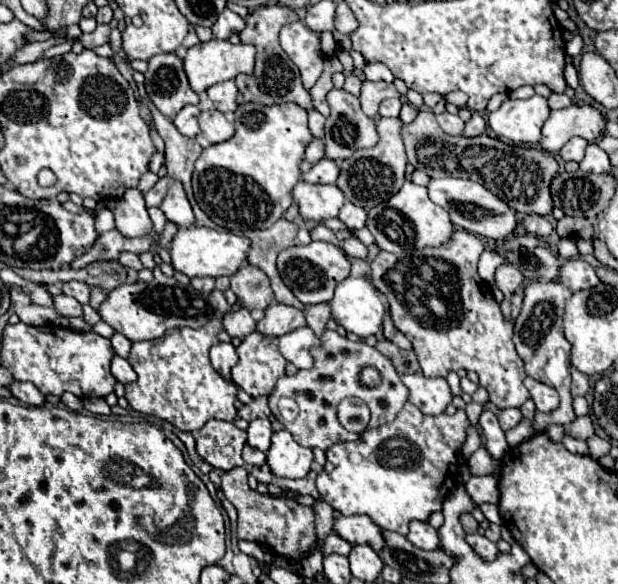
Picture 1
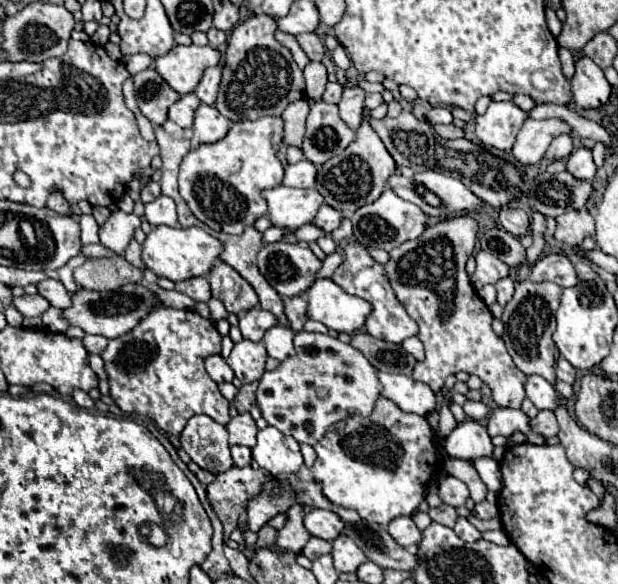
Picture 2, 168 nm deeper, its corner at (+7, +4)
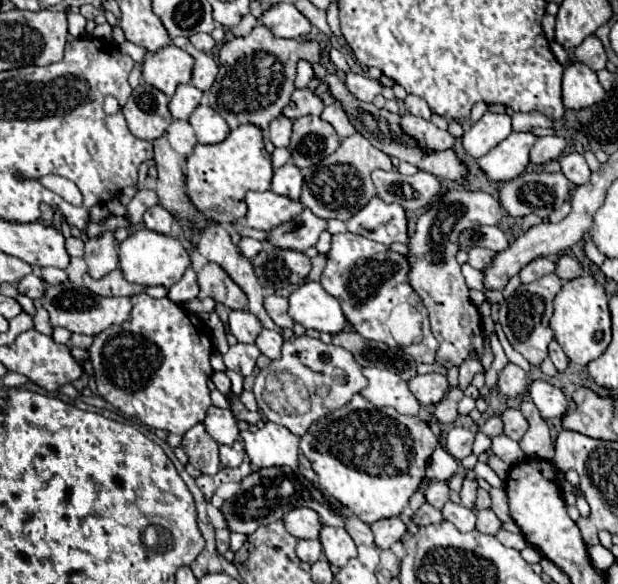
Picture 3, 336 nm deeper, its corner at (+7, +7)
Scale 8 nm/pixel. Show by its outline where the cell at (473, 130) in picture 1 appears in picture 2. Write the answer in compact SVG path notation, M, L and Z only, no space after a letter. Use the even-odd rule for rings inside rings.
M437 124L435 130L437 130L443 138L449 138L449 140L451 140L451 138L463 138L463 136L465 136L465 130L463 130L463 128L457 128L457 126L453 126L453 124L447 124L447 126L445 126L445 124Z

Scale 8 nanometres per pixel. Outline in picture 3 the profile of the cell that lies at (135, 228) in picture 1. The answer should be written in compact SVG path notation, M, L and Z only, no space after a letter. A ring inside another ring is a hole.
M107 231L99 237L85 241L85 255L83 261L89 267L89 275L93 279L101 279L109 271L117 269L117 243L113 237L113 231Z

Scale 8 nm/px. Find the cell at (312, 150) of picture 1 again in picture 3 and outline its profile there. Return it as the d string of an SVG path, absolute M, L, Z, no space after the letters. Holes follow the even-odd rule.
M275 149L275 151L271 153L271 161L273 161L273 167L275 167L275 169L283 167L287 161L291 161L289 149Z

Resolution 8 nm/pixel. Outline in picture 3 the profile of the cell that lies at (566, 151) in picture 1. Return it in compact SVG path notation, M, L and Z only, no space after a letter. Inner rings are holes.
M557 135L539 137L537 143L535 143L535 145L531 147L531 151L529 151L529 159L531 159L531 163L535 163L535 165L545 165L545 163L549 163L549 161L559 159L563 147L565 147L565 139L563 139L563 137L557 137Z

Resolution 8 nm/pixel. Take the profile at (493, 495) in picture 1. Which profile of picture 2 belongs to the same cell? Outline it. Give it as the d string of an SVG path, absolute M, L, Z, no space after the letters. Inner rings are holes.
M453 476L443 478L443 482L439 484L439 492L441 492L441 500L455 508L465 506L465 502L469 498L469 488L465 486L465 482L461 482L459 478L453 478Z

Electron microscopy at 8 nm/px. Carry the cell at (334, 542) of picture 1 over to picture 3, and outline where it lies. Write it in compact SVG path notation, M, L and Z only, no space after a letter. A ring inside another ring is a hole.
M297 541L297 557L307 563L315 563L321 557L321 543L319 541Z

